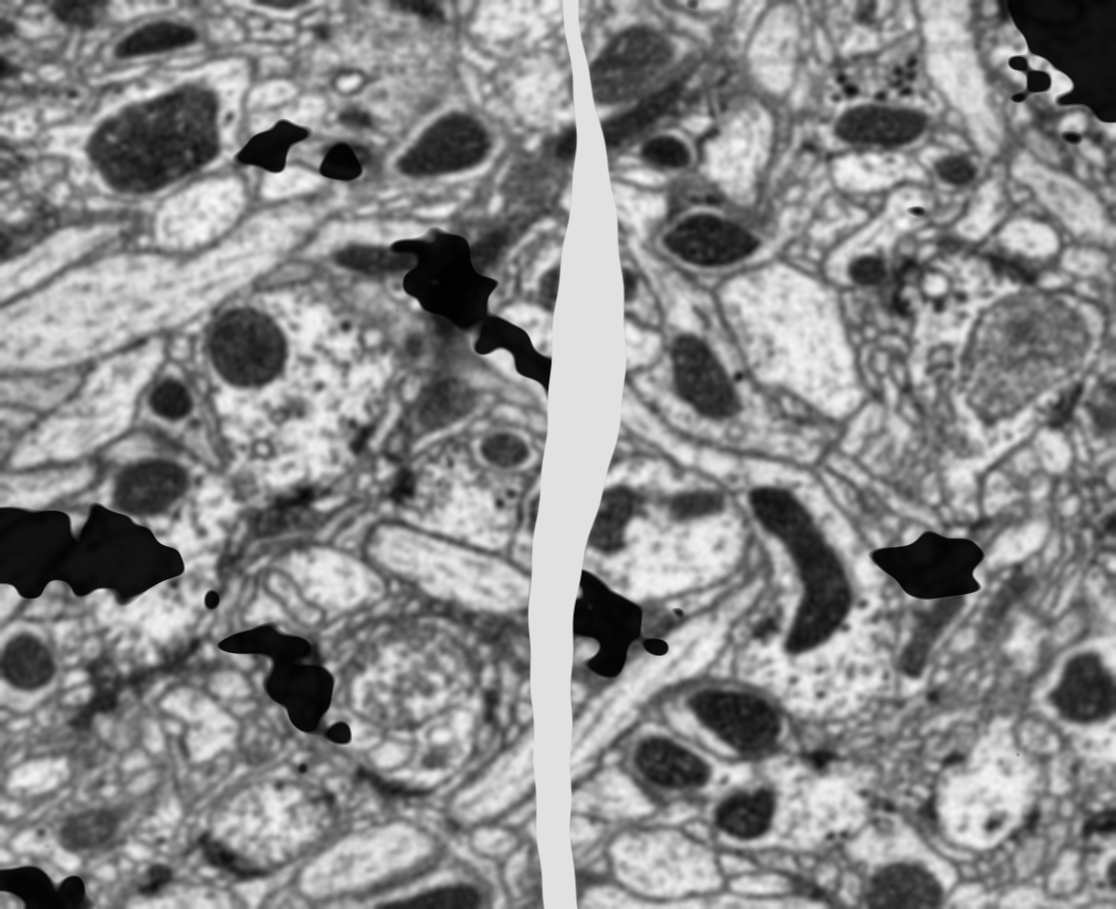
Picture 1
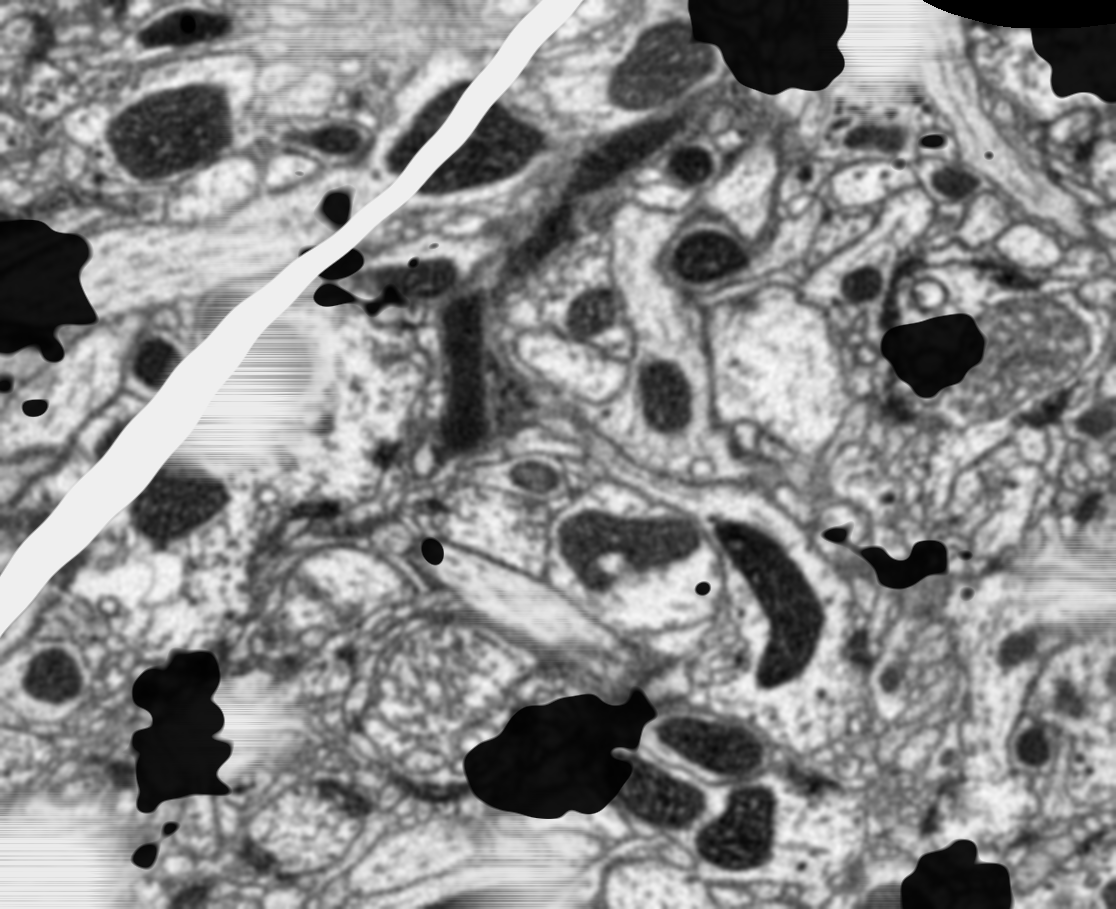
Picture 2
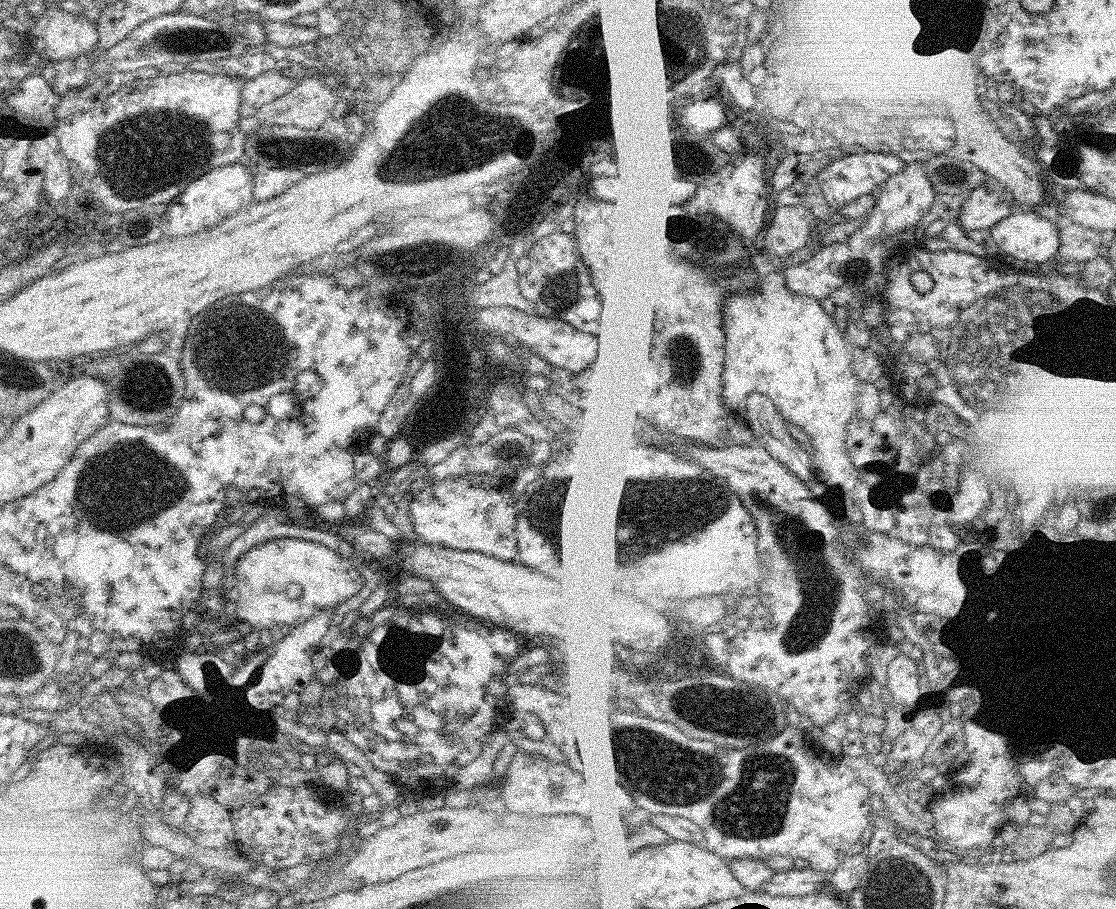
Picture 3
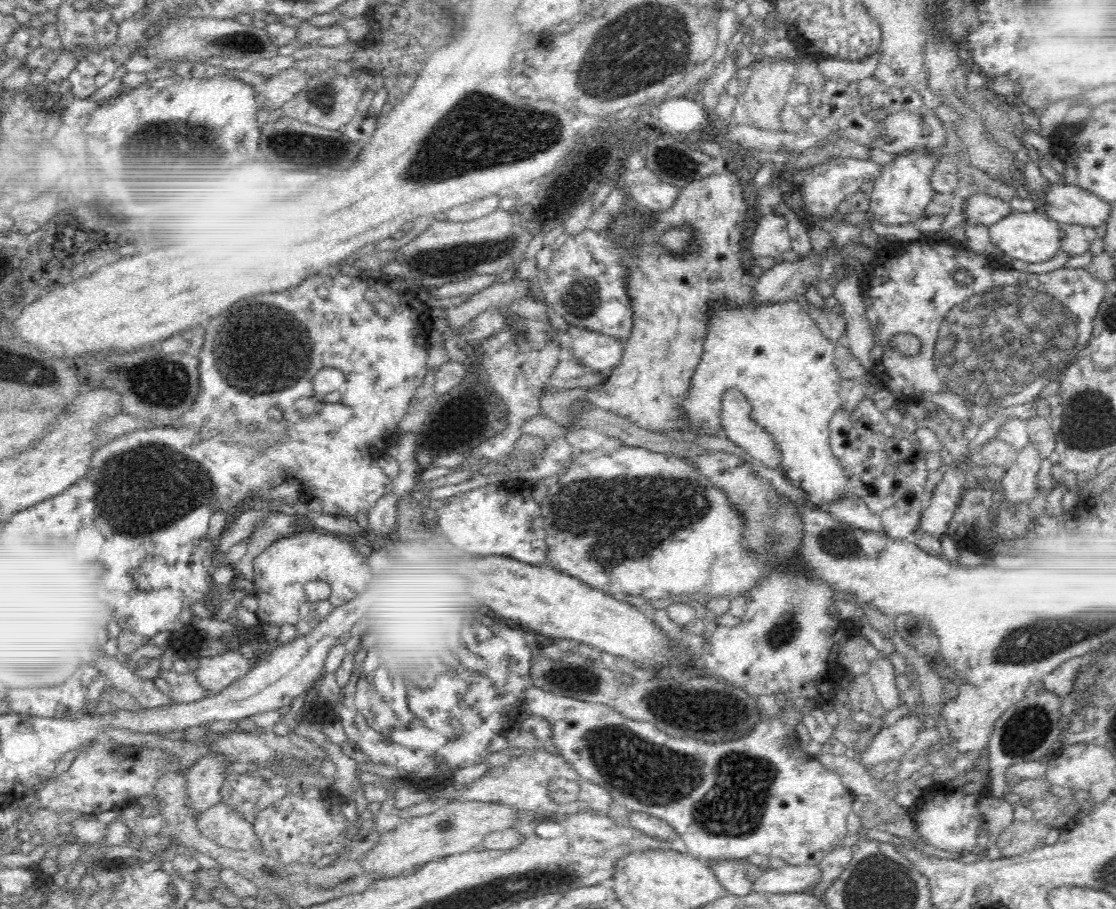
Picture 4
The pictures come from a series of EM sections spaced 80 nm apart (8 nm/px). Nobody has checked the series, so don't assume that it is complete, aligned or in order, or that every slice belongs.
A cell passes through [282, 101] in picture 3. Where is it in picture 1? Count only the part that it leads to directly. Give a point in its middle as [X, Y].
[303, 119]

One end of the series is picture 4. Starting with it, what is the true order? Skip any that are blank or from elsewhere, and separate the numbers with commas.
4, 3, 2, 1

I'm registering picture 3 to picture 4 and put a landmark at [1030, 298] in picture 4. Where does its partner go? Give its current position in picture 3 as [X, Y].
[1039, 298]

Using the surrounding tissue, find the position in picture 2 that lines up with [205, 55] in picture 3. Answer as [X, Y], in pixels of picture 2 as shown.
[216, 42]

